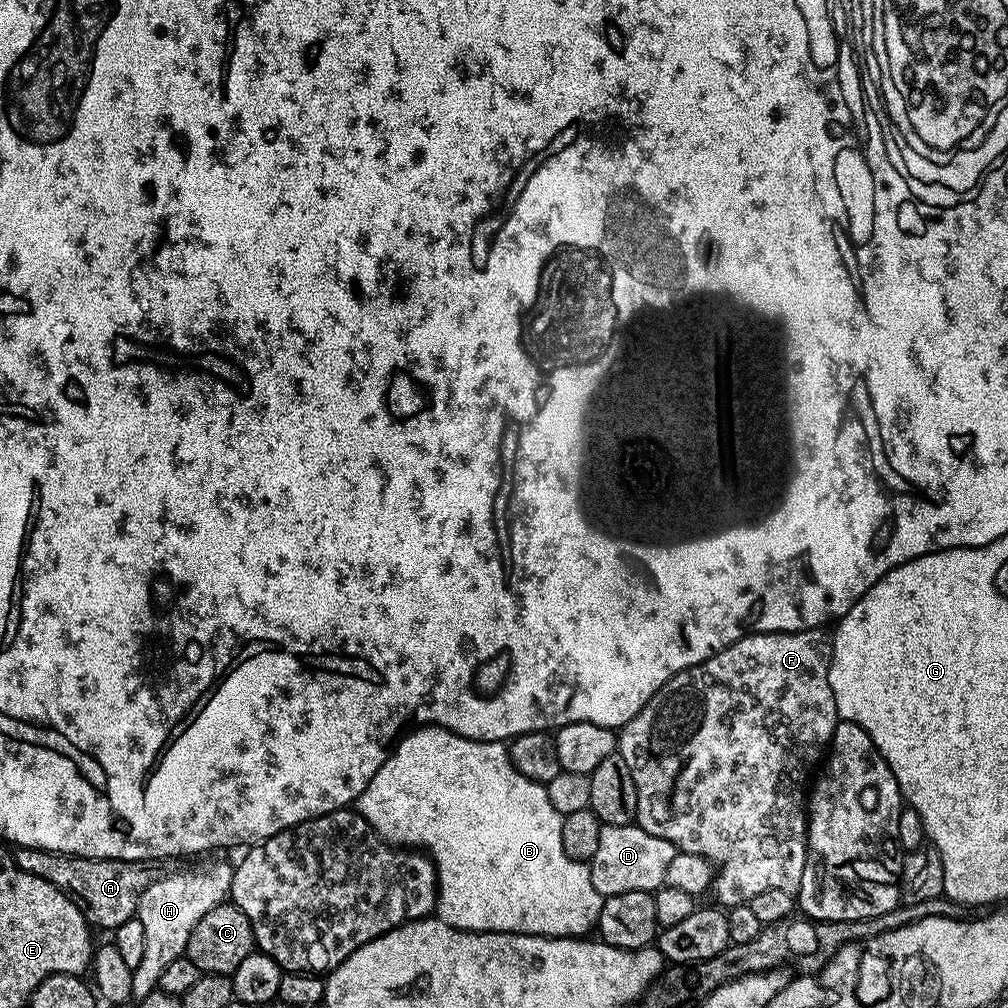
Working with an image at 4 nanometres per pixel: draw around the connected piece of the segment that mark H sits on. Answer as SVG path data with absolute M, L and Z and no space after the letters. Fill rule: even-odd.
M222 860L214 862L206 862L201 868L194 870L182 870L174 874L163 875L159 880L152 883L142 894L139 899L136 919L142 922L145 931L145 953L138 966L132 971L131 992L133 999L137 1001L146 995L157 991L160 985L160 978L166 966L174 960L174 958L183 955L187 951L190 940L190 934L193 933L194 927L202 920L202 915L209 913L214 906L225 903L229 897L233 884L233 865Z

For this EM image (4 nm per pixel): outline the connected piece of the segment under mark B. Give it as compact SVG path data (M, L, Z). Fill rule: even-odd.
M416 726L407 734L399 737L398 743L389 751L386 762L370 778L366 790L354 801L355 811L359 812L365 822L375 832L393 846L401 846L408 850L423 850L431 856L436 867L436 910L435 915L450 926L460 928L464 932L521 932L523 936L570 936L584 938L588 932L597 927L602 914L604 897L594 890L592 869L583 860L570 858L562 846L562 822L564 817L554 810L550 803L550 794L545 785L526 778L514 766L508 753L508 744L498 740L471 740L465 736L454 734L448 728L435 726Z

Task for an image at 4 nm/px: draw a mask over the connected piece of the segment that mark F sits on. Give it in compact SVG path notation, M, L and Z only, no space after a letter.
M823 627L807 628L801 632L752 632L741 640L731 644L721 652L714 652L702 663L682 670L670 682L662 686L642 706L642 710L629 724L618 732L618 755L630 766L634 786L638 794L638 810L635 823L652 836L666 838L676 849L700 855L714 866L714 879L711 883L711 895L716 895L715 903L727 909L744 906L756 894L766 890L784 890L799 893L802 886L802 874L808 864L808 813L806 811L806 789L809 787L808 775L812 767L821 763L826 749L832 743L832 735L838 721L834 694L830 690L830 662L832 661L832 636L824 633Z

